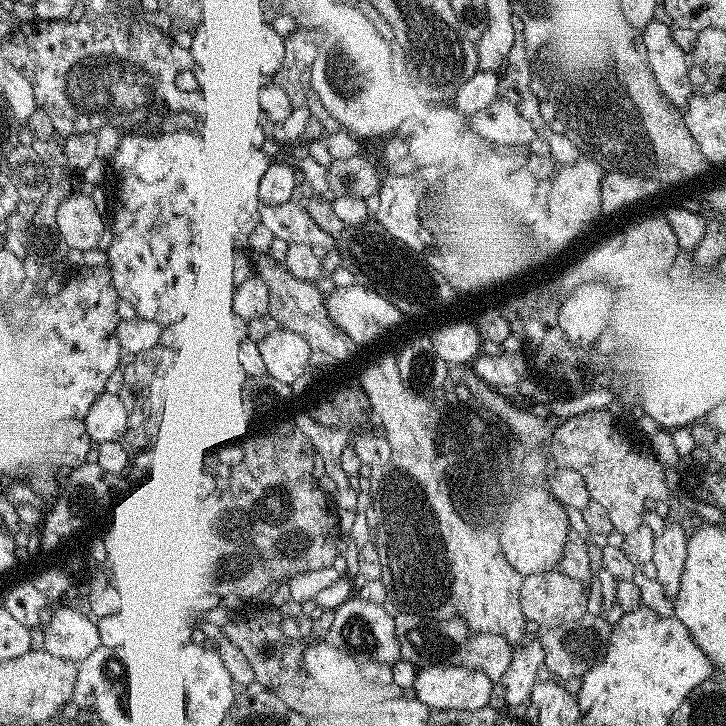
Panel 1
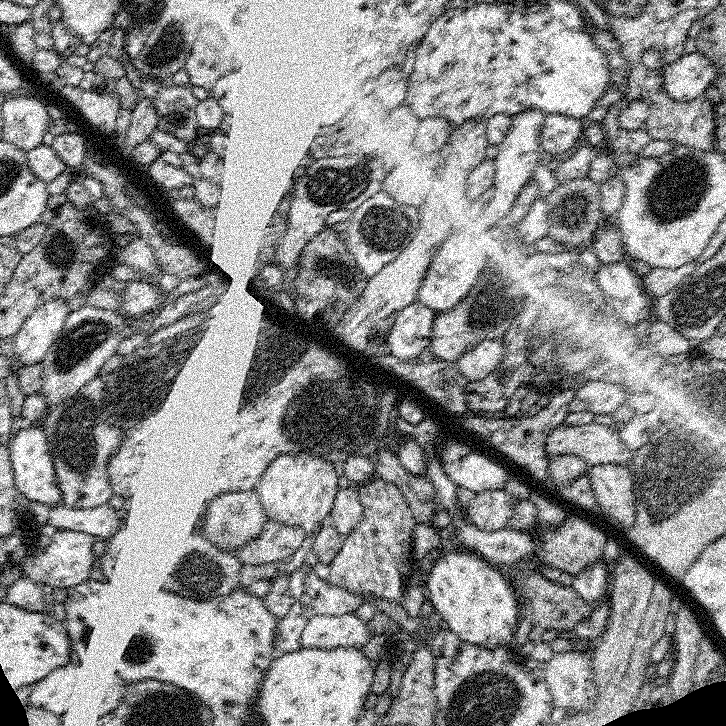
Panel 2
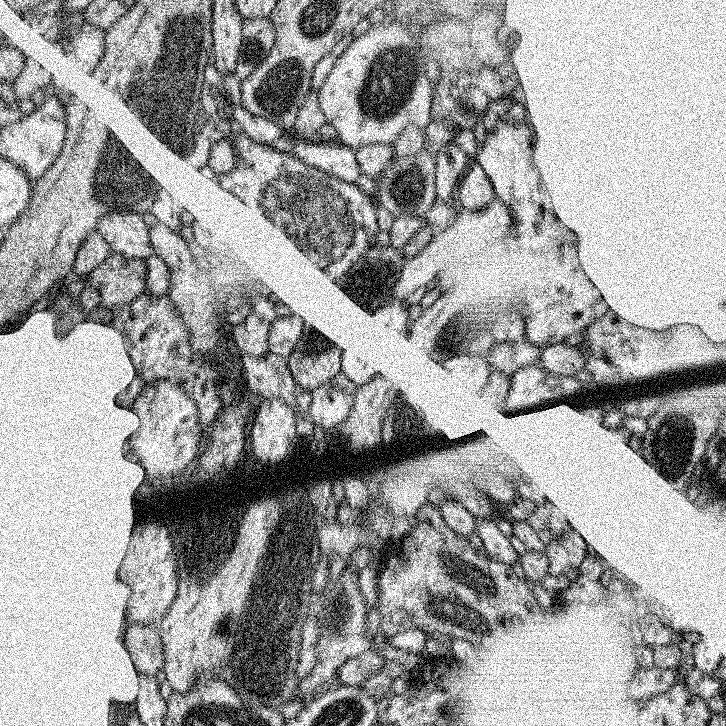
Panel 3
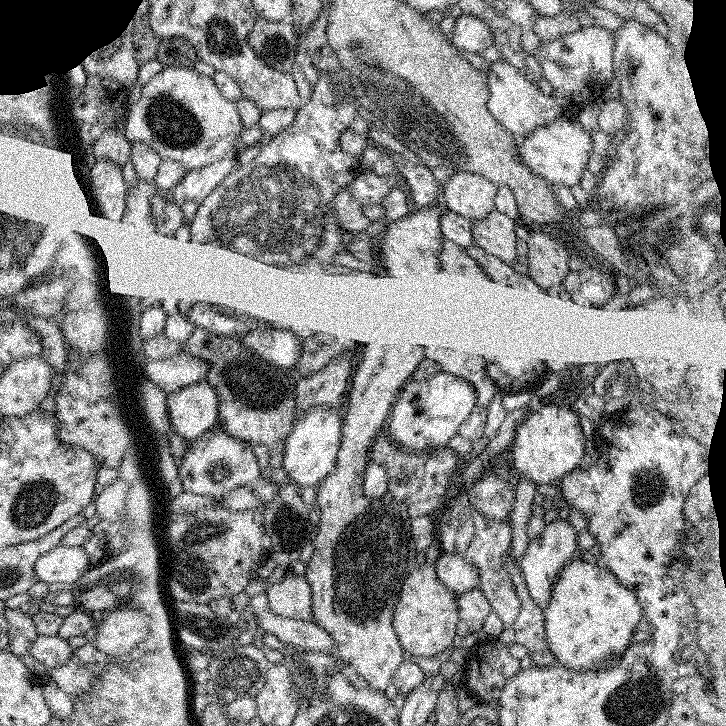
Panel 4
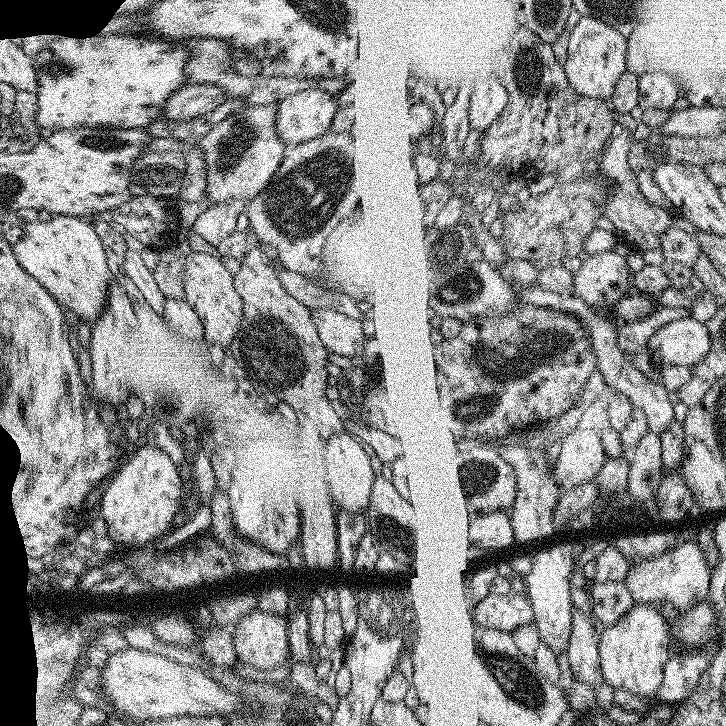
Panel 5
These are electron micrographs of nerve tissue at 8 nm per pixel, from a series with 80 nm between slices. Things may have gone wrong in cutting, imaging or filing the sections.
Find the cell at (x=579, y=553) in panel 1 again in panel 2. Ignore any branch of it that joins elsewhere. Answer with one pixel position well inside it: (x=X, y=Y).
(x=278, y=542)

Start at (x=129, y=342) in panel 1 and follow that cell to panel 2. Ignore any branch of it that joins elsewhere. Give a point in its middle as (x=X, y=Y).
(x=392, y=88)

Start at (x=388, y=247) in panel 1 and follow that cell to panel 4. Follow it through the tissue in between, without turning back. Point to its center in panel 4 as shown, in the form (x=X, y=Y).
(x=254, y=401)

